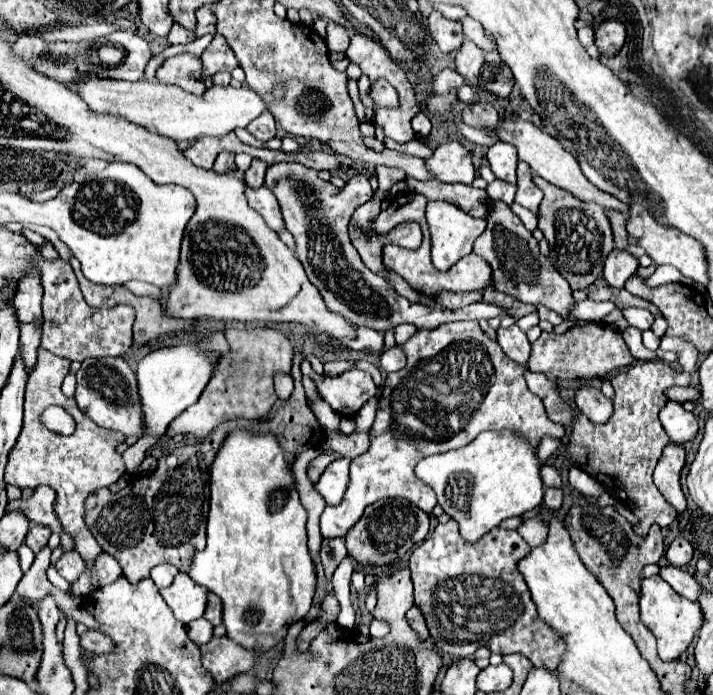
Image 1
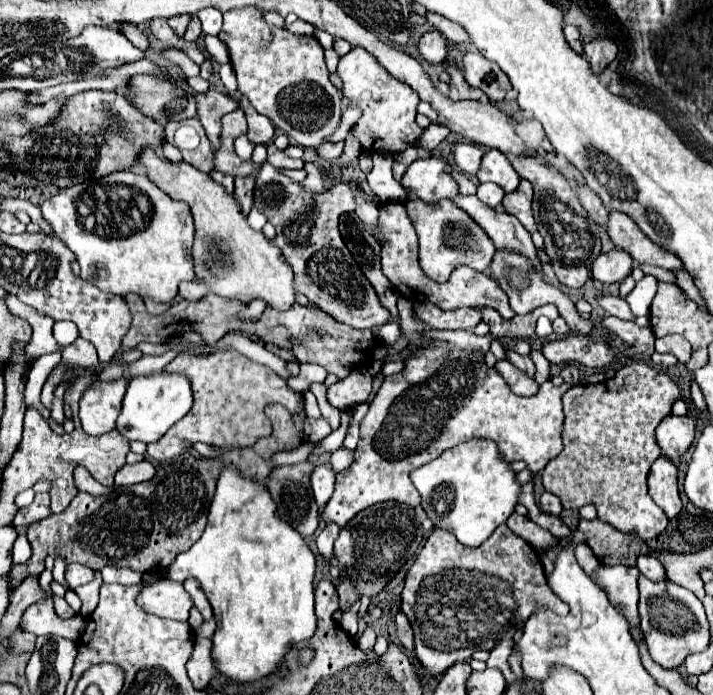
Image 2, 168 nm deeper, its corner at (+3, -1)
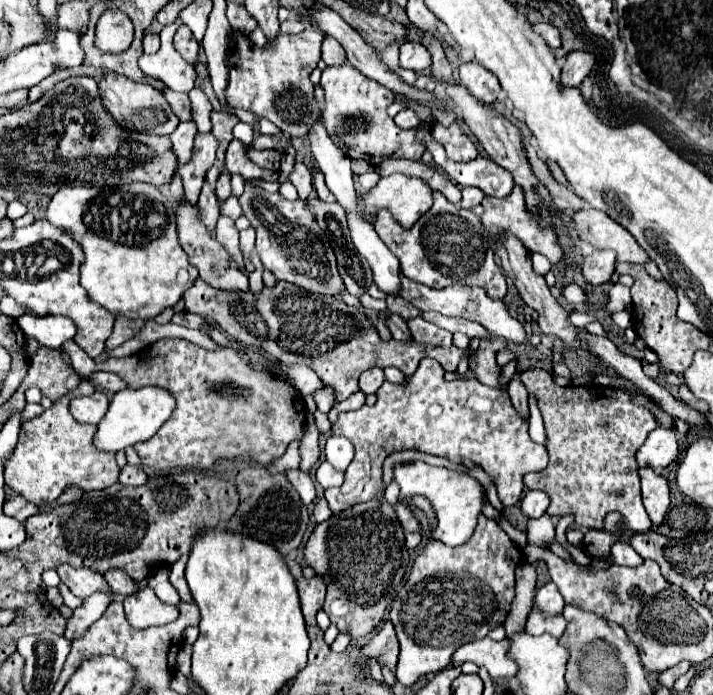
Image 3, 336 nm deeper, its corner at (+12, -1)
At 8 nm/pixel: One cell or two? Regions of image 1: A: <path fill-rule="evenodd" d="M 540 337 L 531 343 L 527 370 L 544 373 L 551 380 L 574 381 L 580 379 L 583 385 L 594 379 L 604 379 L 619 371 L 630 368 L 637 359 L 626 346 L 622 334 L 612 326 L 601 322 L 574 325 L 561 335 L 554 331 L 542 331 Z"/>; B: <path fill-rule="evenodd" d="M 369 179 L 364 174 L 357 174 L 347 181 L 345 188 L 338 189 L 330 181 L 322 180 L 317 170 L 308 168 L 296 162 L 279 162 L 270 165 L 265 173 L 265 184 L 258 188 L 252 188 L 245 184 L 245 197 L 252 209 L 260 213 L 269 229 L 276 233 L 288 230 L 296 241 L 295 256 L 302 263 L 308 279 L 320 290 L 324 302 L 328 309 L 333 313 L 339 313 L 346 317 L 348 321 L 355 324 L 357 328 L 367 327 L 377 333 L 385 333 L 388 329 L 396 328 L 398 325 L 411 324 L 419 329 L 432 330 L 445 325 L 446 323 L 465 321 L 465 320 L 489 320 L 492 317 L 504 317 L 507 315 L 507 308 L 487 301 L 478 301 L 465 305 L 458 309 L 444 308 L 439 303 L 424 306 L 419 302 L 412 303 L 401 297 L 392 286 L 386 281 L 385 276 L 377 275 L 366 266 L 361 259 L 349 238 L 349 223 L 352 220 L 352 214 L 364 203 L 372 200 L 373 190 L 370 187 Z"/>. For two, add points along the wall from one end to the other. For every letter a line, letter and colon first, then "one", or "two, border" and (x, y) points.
A: one
B: two, border (265, 183), (275, 196), (280, 207), (285, 229)

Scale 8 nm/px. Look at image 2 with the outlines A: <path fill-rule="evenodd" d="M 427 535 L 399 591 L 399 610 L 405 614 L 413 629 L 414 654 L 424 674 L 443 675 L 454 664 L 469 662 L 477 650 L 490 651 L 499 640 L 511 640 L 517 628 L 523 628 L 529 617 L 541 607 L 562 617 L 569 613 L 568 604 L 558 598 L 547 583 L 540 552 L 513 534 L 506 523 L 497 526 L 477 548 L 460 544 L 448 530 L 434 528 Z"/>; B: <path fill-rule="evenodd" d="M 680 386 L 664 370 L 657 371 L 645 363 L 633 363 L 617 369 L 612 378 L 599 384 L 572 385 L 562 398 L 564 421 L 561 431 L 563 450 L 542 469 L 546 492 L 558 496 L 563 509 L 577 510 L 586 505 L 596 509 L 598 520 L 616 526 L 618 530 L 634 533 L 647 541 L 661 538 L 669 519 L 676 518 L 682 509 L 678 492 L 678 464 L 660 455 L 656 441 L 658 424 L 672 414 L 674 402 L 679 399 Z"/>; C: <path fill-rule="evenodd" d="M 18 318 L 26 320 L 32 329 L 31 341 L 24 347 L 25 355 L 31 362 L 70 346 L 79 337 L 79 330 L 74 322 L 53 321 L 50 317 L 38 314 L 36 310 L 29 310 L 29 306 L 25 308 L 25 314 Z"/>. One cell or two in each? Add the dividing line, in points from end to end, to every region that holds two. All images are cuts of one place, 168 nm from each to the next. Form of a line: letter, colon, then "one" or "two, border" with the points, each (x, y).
A: one
B: two, border (660, 455), (651, 464), (647, 474), (647, 490), (652, 501), (668, 519)
C: two, border (55, 321), (51, 328), (52, 335), (61, 349)

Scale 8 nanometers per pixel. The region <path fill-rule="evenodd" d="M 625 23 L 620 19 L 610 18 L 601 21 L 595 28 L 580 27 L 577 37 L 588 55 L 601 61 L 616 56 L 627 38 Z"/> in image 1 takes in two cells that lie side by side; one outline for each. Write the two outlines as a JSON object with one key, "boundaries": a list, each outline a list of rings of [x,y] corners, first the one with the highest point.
{"boundaries":[[[[610,18],[601,21],[595,27],[595,41],[599,53],[605,58],[616,56],[628,40],[626,29],[625,23],[620,19]]],[[[588,26],[580,27],[577,30],[577,37],[584,49],[586,49],[586,52],[588,52],[588,55],[601,61],[604,60],[605,56],[599,53],[598,46],[596,45],[595,28]]]]}

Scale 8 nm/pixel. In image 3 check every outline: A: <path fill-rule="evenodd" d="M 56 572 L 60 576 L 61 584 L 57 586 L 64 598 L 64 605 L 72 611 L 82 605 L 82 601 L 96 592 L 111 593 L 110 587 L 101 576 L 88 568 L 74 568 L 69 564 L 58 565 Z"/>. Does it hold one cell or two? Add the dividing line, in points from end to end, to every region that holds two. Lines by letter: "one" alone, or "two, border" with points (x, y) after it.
A: two, border (62, 583), (73, 593), (83, 600)

